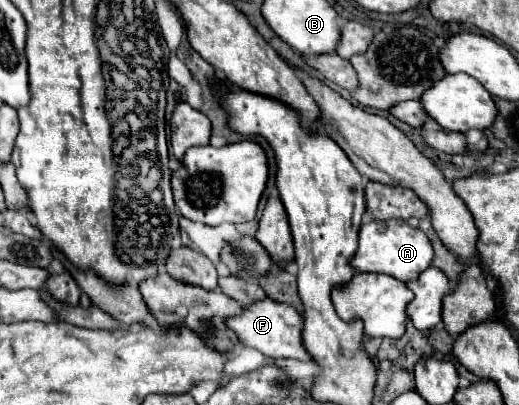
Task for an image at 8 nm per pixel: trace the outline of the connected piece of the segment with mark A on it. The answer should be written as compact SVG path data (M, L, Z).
M385 220L385 222L369 222L361 226L359 250L353 256L351 266L357 272L381 272L401 282L411 282L431 266L431 260L433 260L431 242L419 228L409 226L405 220Z

